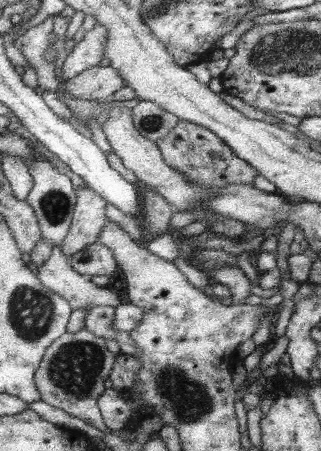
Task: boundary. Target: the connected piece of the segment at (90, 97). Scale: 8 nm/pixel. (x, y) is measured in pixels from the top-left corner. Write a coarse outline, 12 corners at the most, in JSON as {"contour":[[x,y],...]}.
{"contour":[[96,66],[65,83],[81,100],[107,102],[126,87],[115,67]]}

